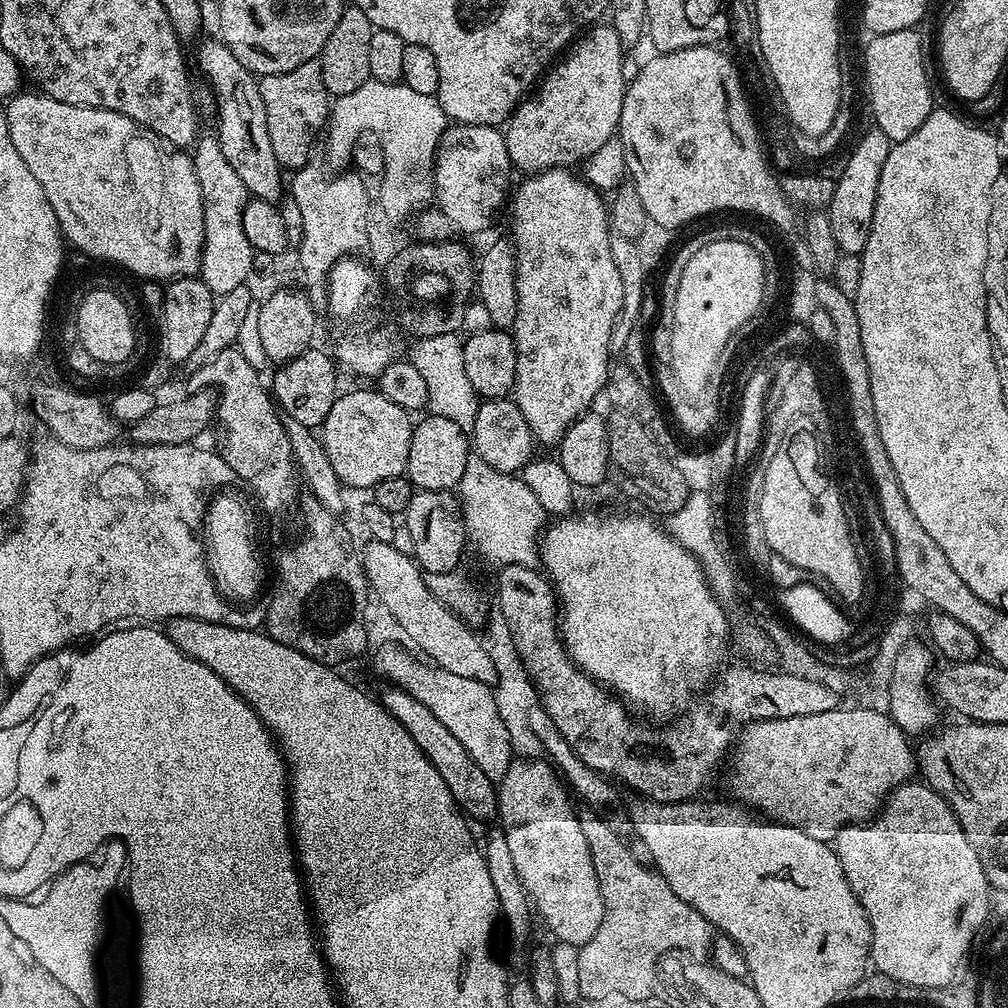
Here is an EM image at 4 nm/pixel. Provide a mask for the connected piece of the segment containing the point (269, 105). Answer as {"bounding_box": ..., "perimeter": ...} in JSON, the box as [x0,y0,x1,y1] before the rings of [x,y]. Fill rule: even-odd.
{"bounding_box":[259,59,330,169],"perimeter":[[[319,59],[302,62],[286,74],[259,77],[262,106],[266,106],[266,130],[270,130],[270,147],[278,158],[281,169],[304,168],[313,159],[312,147],[316,144],[316,131],[323,129],[329,120],[330,97],[322,82]]]}

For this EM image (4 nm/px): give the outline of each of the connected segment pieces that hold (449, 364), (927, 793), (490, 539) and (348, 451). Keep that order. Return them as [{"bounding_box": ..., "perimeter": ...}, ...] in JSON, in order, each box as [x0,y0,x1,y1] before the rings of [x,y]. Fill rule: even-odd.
[{"bounding_box":[410,332,481,430],"perimeter":[[[455,332],[438,334],[437,337],[417,339],[413,344],[410,361],[426,382],[427,407],[431,415],[450,418],[450,422],[455,422],[465,430],[471,430],[474,418],[478,415],[481,397],[476,395],[474,386],[470,386],[470,378],[466,378],[466,362],[462,362],[464,345],[461,337]]]},{"bounding_box":[834,782,990,988],"perimeter":[[[909,782],[895,788],[884,801],[878,815],[863,824],[848,824],[841,830],[834,841],[834,847],[838,854],[838,862],[842,862],[842,870],[846,874],[846,882],[850,882],[850,890],[858,898],[862,910],[868,915],[870,930],[872,931],[872,950],[870,953],[871,963],[875,971],[882,975],[888,975],[899,983],[909,984],[914,987],[936,988],[946,987],[957,979],[956,971],[976,936],[982,921],[990,914],[987,896],[990,893],[990,885],[986,874],[982,870],[982,862],[978,862],[978,854],[974,854],[974,846],[966,838],[958,818],[952,812],[948,801],[941,798],[935,790],[923,782]]]},{"bounding_box":[458,454,546,567],"perimeter":[[[472,454],[466,462],[466,470],[462,470],[458,499],[460,513],[464,515],[467,543],[476,547],[478,555],[485,556],[495,566],[517,564],[537,567],[538,545],[546,514],[523,478],[494,470],[494,466],[486,466],[482,458]]]},{"bounding_box":[322,388,414,490],"perimeter":[[[356,388],[353,392],[341,391],[336,397],[330,414],[326,414],[322,425],[322,441],[326,457],[345,489],[365,488],[371,490],[386,478],[405,475],[410,458],[410,438],[414,427],[413,417],[402,406],[390,402],[379,390]]]}]

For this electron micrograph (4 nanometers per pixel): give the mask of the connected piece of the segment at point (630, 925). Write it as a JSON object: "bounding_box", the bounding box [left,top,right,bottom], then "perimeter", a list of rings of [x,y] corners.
{"bounding_box":[575,807,714,1001],"perimeter":[[[581,807],[578,813],[586,842],[589,843],[594,872],[600,883],[604,917],[594,936],[585,944],[579,945],[580,957],[576,960],[575,983],[579,985],[580,995],[585,1001],[610,999],[618,992],[625,996],[645,996],[652,981],[652,966],[661,956],[668,952],[683,952],[693,958],[709,955],[714,935],[713,926],[706,922],[706,918],[702,918],[702,914],[698,914],[698,910],[682,902],[682,898],[670,890],[670,882],[666,882],[666,878],[662,878],[655,867],[634,862],[628,844],[616,837],[619,836],[617,829],[611,828],[589,808]]]}

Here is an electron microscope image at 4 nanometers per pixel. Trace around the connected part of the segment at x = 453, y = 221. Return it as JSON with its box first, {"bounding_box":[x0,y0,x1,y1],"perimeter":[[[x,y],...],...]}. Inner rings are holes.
{"bounding_box":[436,124,513,234],"perimeter":[[[488,124],[448,126],[436,154],[437,209],[447,217],[451,227],[457,227],[464,234],[478,234],[491,226],[496,212],[503,202],[505,205],[510,174],[513,172],[505,133],[499,127]]]}

